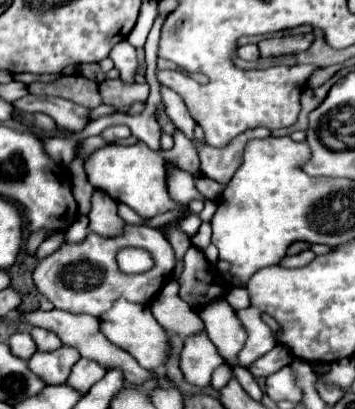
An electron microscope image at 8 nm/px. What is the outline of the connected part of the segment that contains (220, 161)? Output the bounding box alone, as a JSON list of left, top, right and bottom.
[196,128,270,184]

